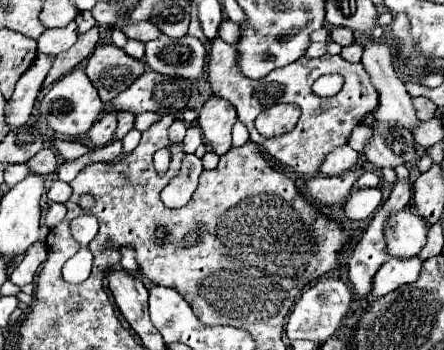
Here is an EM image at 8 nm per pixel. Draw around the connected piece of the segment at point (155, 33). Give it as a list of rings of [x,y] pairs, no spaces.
[[[125,19],[123,25],[115,25],[115,27],[121,29],[121,31],[125,31],[125,35],[131,37],[131,39],[139,39],[141,43],[147,43],[147,41],[157,39],[159,35],[163,35],[161,29],[159,29],[151,19],[147,19],[147,21],[139,21],[139,23],[133,23],[133,21]]]

